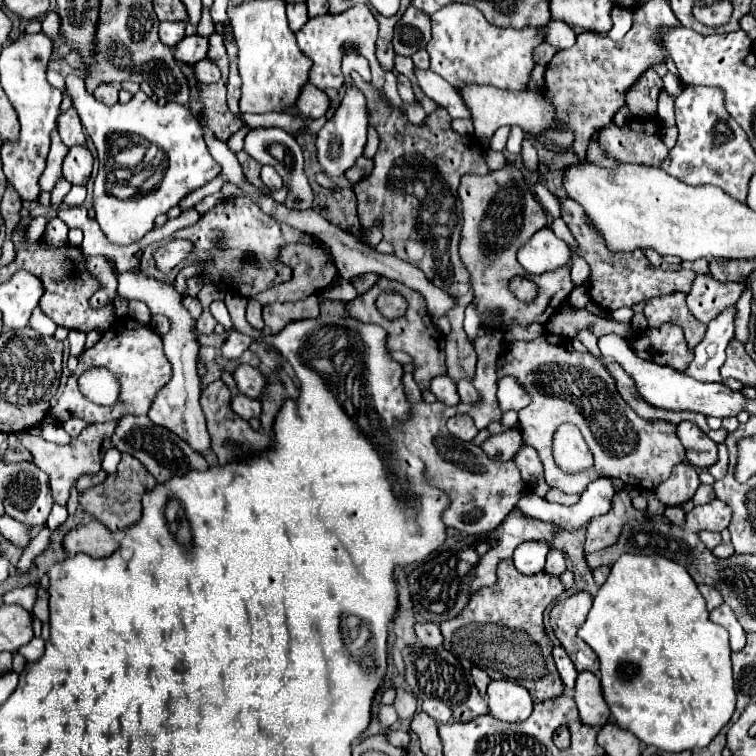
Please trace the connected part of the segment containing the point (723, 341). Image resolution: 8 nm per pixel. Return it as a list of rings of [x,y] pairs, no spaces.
[[[726,308],[716,320],[708,324],[704,340],[694,350],[694,360],[690,362],[686,374],[700,382],[720,382],[720,366],[724,364],[724,350],[734,336],[734,312],[736,308]]]

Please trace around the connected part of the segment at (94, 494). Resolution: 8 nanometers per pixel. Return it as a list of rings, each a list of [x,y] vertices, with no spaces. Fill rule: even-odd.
[[[122,456],[116,474],[110,474],[102,486],[90,488],[80,494],[80,504],[84,506],[84,510],[90,512],[92,516],[96,516],[102,524],[106,524],[114,536],[116,536],[116,532],[126,532],[126,528],[130,528],[130,524],[136,524],[142,516],[140,498],[144,492],[152,490],[152,488],[146,488],[150,484],[152,476],[148,472],[140,472],[140,470],[142,470],[140,462],[136,462],[134,458]]]

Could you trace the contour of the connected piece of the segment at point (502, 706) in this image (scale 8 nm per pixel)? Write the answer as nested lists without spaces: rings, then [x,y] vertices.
[[[492,680],[488,686],[488,708],[496,720],[524,722],[532,714],[532,698],[526,688],[510,680]]]

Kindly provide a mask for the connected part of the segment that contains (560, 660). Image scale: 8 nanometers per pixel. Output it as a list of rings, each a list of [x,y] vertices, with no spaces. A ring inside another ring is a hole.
[[[554,646],[552,656],[554,656],[556,668],[558,668],[558,672],[560,672],[560,678],[562,678],[564,686],[566,686],[566,690],[568,690],[568,692],[572,692],[572,690],[574,690],[576,676],[578,676],[578,672],[576,672],[576,668],[574,668],[572,660],[568,658],[568,654],[564,652],[564,648],[562,648],[562,646]]]

